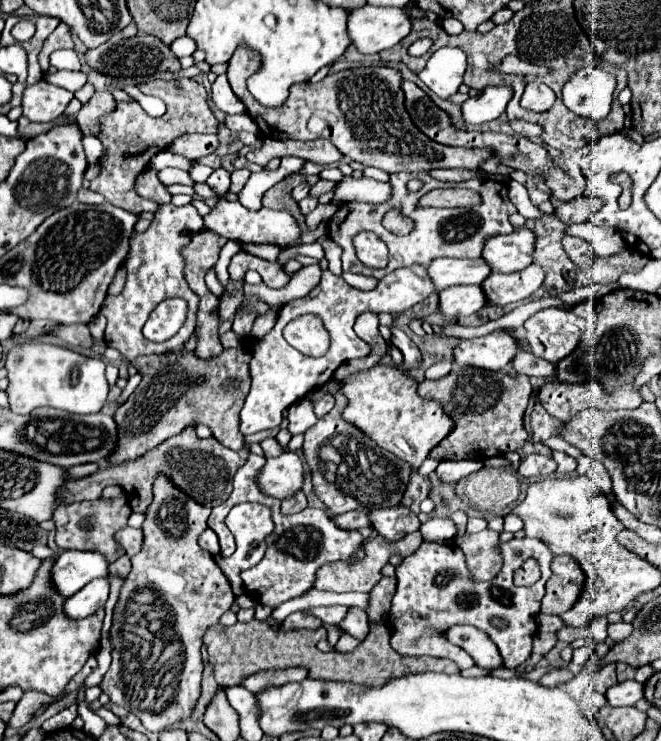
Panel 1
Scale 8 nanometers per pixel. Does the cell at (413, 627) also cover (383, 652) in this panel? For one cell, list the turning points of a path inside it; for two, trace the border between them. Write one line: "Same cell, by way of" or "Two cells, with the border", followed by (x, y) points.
Two cells, with the border (387, 623), (390, 631), (390, 644), (398, 654), (448, 659), (455, 662), (458, 668), (461, 669)

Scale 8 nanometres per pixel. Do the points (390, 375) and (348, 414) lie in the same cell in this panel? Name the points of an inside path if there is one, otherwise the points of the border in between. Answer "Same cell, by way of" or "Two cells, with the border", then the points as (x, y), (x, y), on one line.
Same cell, by way of (372, 394)

